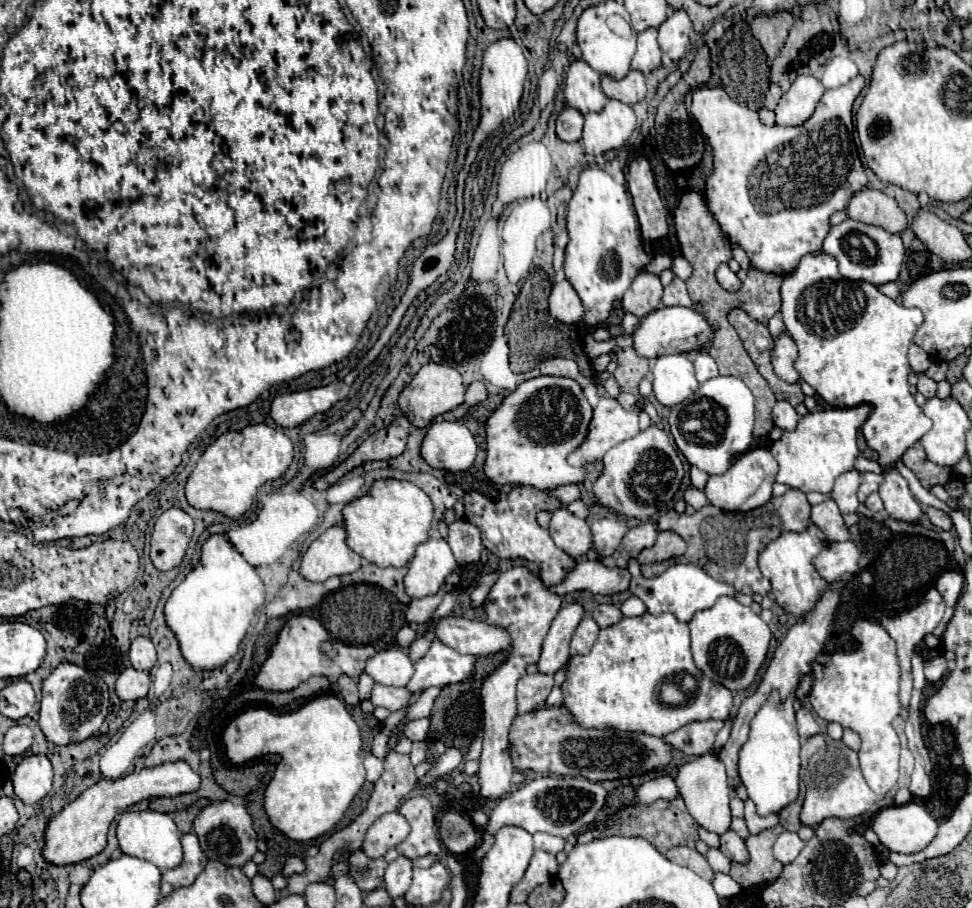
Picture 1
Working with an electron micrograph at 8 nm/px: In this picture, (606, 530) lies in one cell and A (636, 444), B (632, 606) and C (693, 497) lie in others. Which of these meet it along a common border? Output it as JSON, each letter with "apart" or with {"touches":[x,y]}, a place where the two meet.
{"A":{"touches":[621,517]},"B":"apart","C":"apart"}

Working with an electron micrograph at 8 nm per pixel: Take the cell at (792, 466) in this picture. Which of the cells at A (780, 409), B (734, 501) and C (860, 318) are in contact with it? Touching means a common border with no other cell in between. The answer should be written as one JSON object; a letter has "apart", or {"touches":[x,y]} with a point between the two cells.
{"A":{"touches":[795,426]},"B":{"touches":[776,462]},"C":{"touches":[856,406]}}

